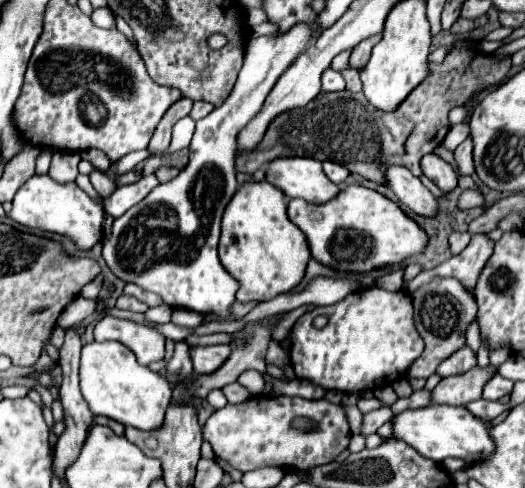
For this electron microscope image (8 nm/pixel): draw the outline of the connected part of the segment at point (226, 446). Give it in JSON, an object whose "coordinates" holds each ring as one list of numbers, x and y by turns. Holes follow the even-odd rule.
{"coordinates":[[254,396,242,404,226,404,216,410,202,428,204,440,212,444,214,454,228,460,236,470,256,470,262,466,296,466,310,468,330,464,348,448,350,424,342,406,328,400,304,400,288,396],[294,416,306,416,318,422,316,432,300,432,288,428]]}

